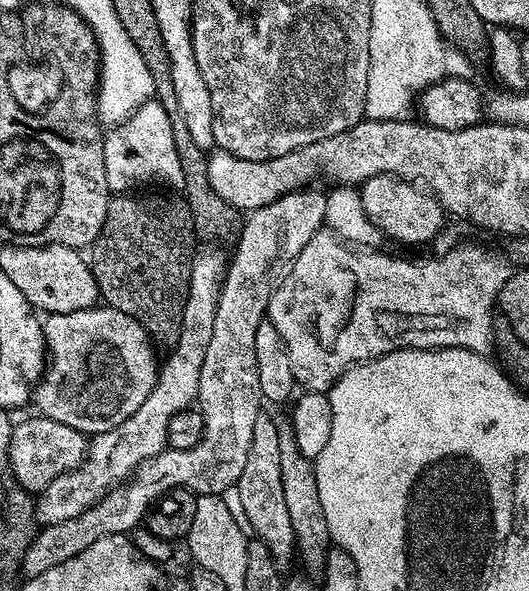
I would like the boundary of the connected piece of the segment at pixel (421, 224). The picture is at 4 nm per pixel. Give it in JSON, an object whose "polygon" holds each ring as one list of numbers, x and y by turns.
{"polygon":[[377,175,361,184,360,194,364,213,382,230,383,236,402,243,426,243,442,231,442,204,421,186,407,183,396,175]]}

